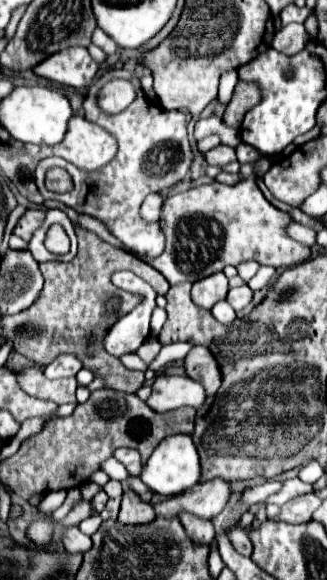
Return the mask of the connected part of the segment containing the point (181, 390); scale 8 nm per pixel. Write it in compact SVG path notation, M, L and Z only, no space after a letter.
M164 374L158 376L152 384L152 394L146 400L146 404L154 412L170 412L182 406L194 406L200 408L204 404L204 388L202 384L194 382L188 376L174 376Z

